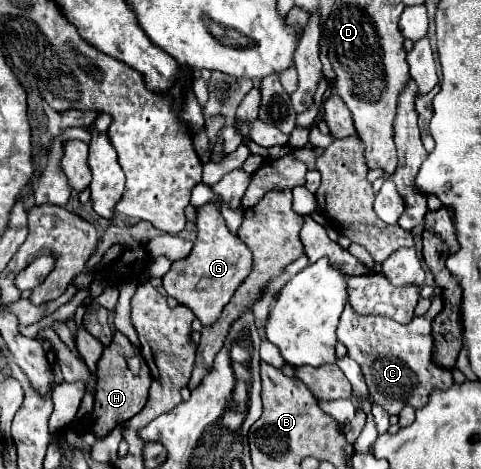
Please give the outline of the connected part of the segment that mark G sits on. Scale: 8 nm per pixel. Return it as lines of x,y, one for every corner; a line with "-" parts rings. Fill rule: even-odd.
206,204
198,208
198,238
194,250
188,258
172,262
170,272
164,276
164,290
178,300
178,304
188,306
202,326
212,326
234,296
236,288
250,276
250,270
252,254
248,246
228,230
220,210
214,204

